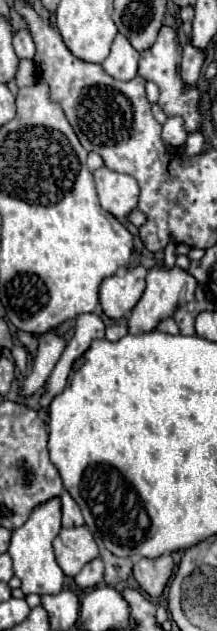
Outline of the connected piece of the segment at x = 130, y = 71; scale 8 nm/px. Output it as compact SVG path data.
M117 34L111 54L103 60L103 70L117 78L117 80L133 80L137 76L137 62L139 62L139 52L129 44L129 40L123 34Z

